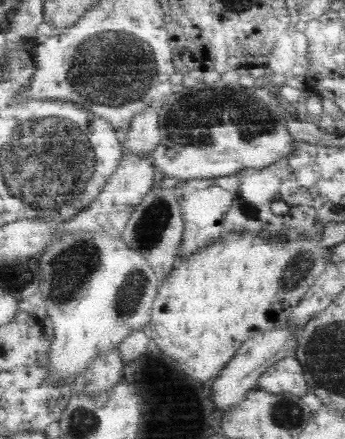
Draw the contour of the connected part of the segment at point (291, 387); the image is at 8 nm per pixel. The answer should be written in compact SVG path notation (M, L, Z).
M296 356L276 362L260 375L254 388L270 393L288 392L296 396L304 396L306 390L304 368Z

